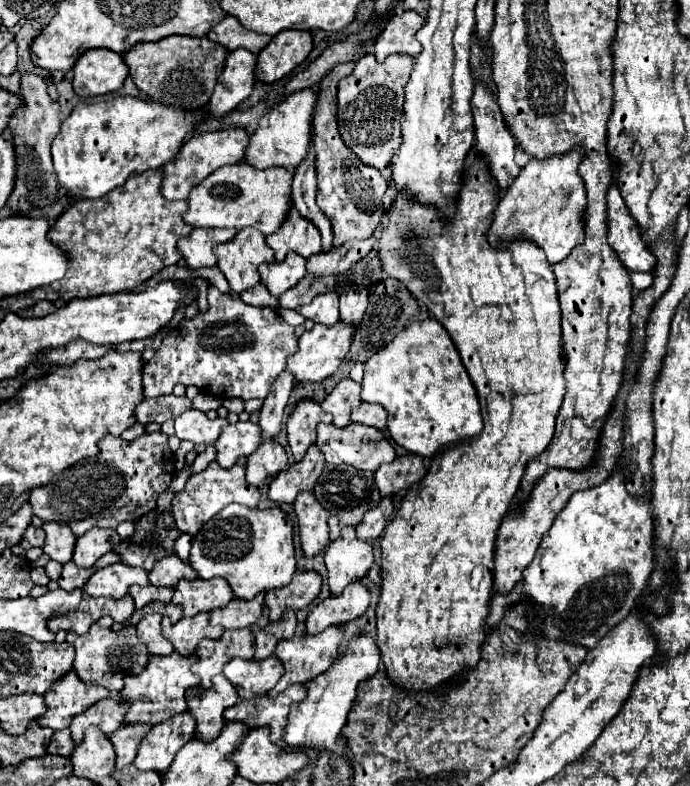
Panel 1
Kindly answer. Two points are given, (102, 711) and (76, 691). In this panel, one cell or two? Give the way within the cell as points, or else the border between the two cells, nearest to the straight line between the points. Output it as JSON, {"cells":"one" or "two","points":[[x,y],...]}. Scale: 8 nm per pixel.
{"cells":"two","points":[[70,728],[72,719],[76,715],[86,711],[88,707],[94,706],[94,703],[107,699],[112,695]]}

